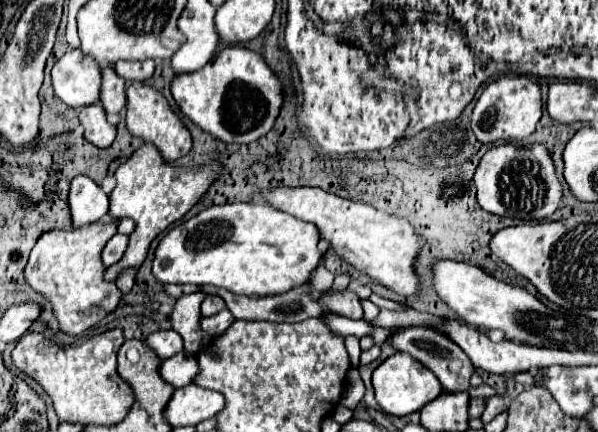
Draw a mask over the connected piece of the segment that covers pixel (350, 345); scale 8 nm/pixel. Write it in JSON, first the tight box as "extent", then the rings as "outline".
{"extent":[345,337,361,367],"outline":[[[347,337],[345,339],[345,345],[347,345],[347,351],[351,355],[351,365],[357,367],[359,365],[359,355],[361,355],[361,349],[359,349],[359,339],[357,337]]]}

